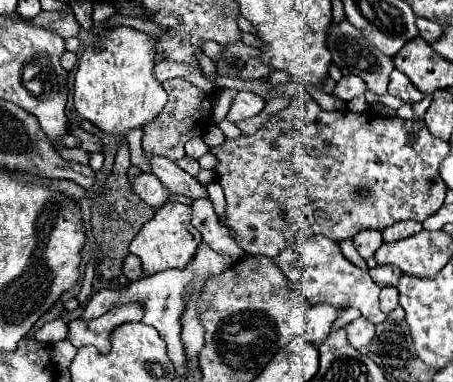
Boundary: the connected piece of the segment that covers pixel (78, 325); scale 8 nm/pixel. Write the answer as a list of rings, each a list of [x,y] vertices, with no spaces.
[[[126,304],[126,306],[116,306],[112,310],[108,310],[104,316],[84,322],[82,318],[76,318],[68,324],[70,332],[68,332],[68,340],[76,346],[96,346],[100,354],[108,354],[110,350],[110,334],[116,326],[124,324],[124,322],[138,322],[142,320],[142,306],[138,304]]]

